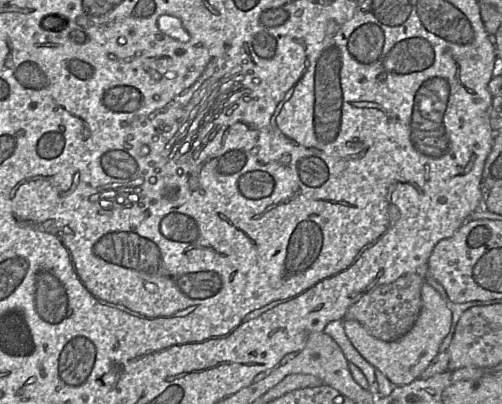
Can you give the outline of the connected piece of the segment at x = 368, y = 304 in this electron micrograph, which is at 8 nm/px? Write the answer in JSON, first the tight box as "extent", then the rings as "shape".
{"extent":[344,273,423,341],"shape":[[[408,273],[393,282],[382,284],[363,295],[351,305],[344,319],[358,321],[372,336],[383,341],[396,341],[414,326],[421,308],[423,273]]]}

